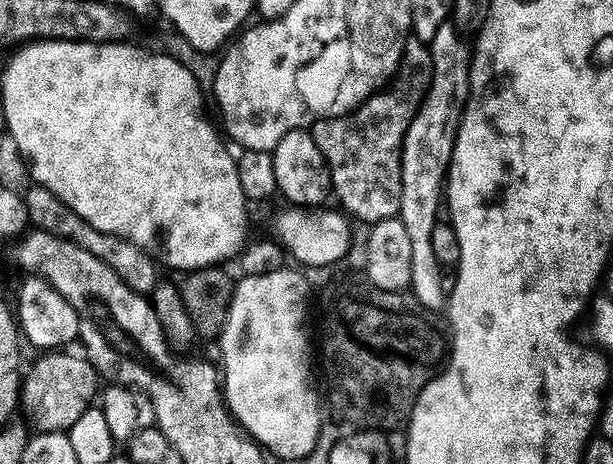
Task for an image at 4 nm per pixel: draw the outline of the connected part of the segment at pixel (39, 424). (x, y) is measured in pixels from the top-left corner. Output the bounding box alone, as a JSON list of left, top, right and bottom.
[20,351,100,432]

